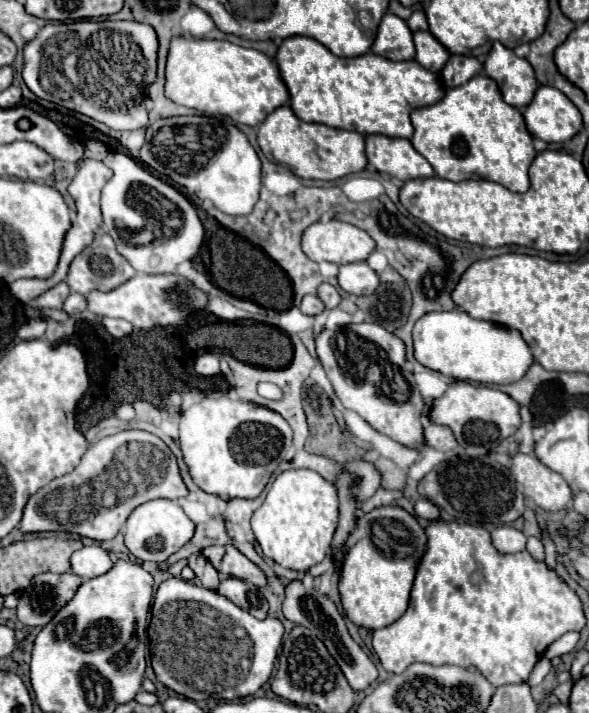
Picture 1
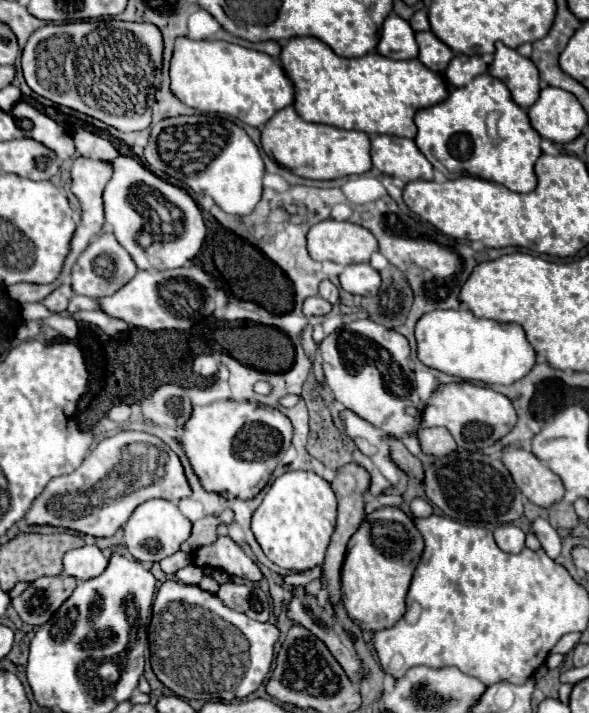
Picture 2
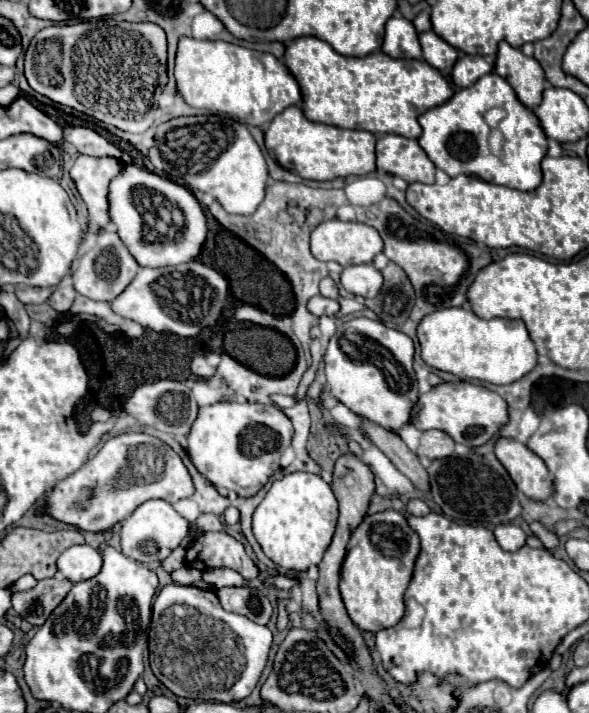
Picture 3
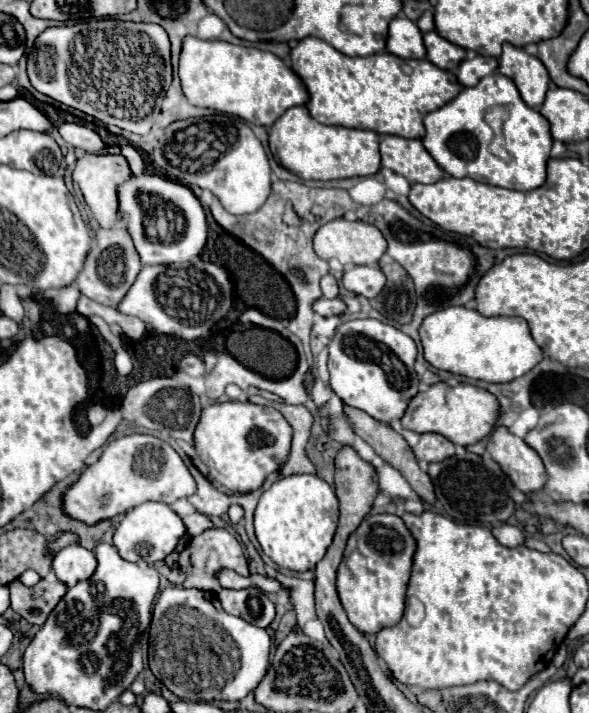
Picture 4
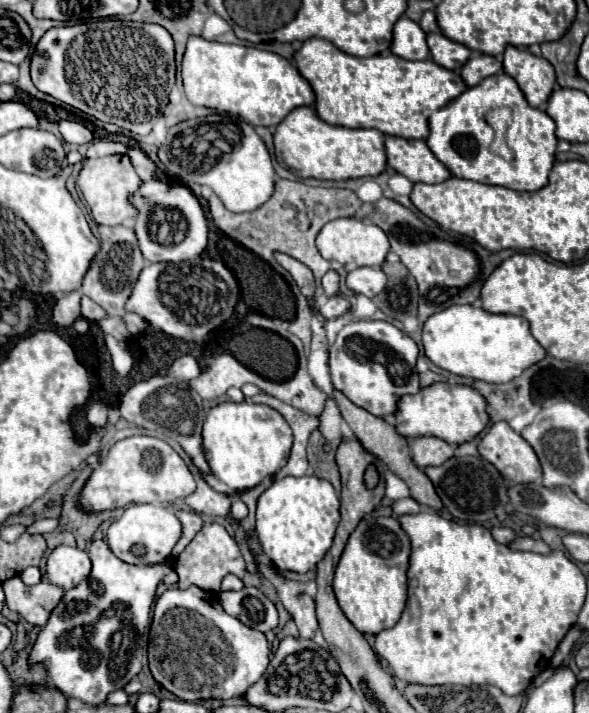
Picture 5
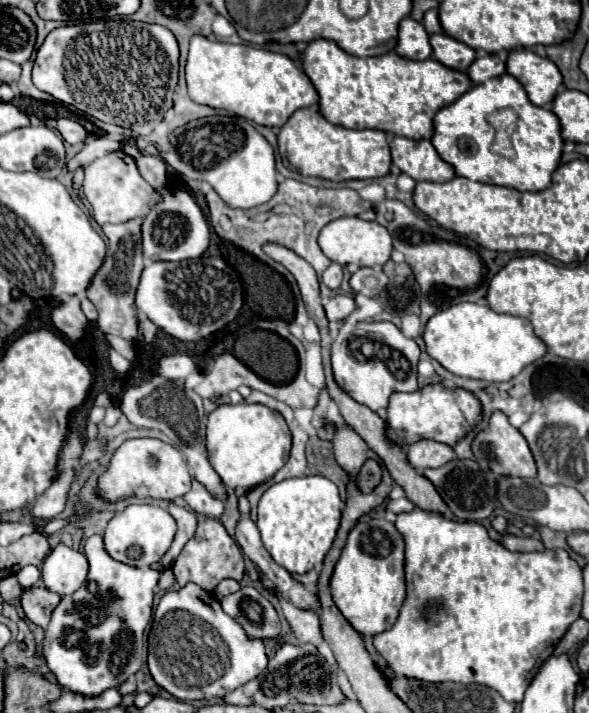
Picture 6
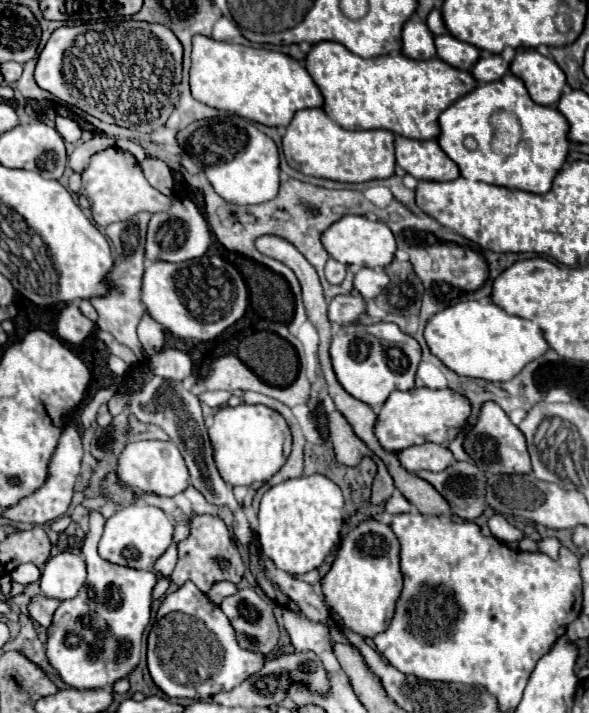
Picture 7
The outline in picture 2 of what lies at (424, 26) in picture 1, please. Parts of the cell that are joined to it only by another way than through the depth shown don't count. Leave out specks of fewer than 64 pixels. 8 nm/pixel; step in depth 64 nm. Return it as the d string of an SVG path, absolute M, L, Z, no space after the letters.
M418 10L412 20L410 20L410 26L414 32L422 32L422 30L430 30L430 22L428 22L428 14L426 10Z

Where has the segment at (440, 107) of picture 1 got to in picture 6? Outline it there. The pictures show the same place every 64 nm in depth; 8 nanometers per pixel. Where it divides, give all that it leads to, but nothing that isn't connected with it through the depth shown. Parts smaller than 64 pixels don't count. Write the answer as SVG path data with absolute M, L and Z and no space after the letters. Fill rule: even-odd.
M502 74L484 84L476 84L456 102L438 110L434 116L434 130L434 148L438 150L442 160L456 168L458 176L484 184L508 186L522 192L540 192L550 186L552 172L558 168L564 148L558 116L550 108L534 106L528 100L524 86L510 74ZM498 108L512 108L518 114L518 128L512 134L512 144L516 150L514 160L490 152L494 128L488 124L486 116Z

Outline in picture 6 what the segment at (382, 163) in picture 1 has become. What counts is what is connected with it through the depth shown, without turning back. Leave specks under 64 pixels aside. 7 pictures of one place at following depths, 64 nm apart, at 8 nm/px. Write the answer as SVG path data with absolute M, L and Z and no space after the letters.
M394 136L390 142L392 164L396 164L404 174L412 176L416 182L448 182L456 176L454 168L440 158L430 140L410 140L404 136Z

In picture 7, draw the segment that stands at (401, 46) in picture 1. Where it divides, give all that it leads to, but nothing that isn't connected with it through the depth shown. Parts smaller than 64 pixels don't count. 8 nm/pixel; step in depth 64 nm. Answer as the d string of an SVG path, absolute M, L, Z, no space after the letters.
M412 18L404 24L402 52L414 60L430 60L436 56L434 34L428 30L428 26L422 20Z

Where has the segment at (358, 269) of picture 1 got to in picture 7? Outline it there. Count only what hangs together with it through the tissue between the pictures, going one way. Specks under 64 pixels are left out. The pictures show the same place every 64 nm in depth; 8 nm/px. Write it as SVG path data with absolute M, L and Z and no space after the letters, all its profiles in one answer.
M362 268L356 276L354 276L354 288L366 298L372 300L376 298L386 286L388 286L388 276L384 270L376 270L376 268Z

